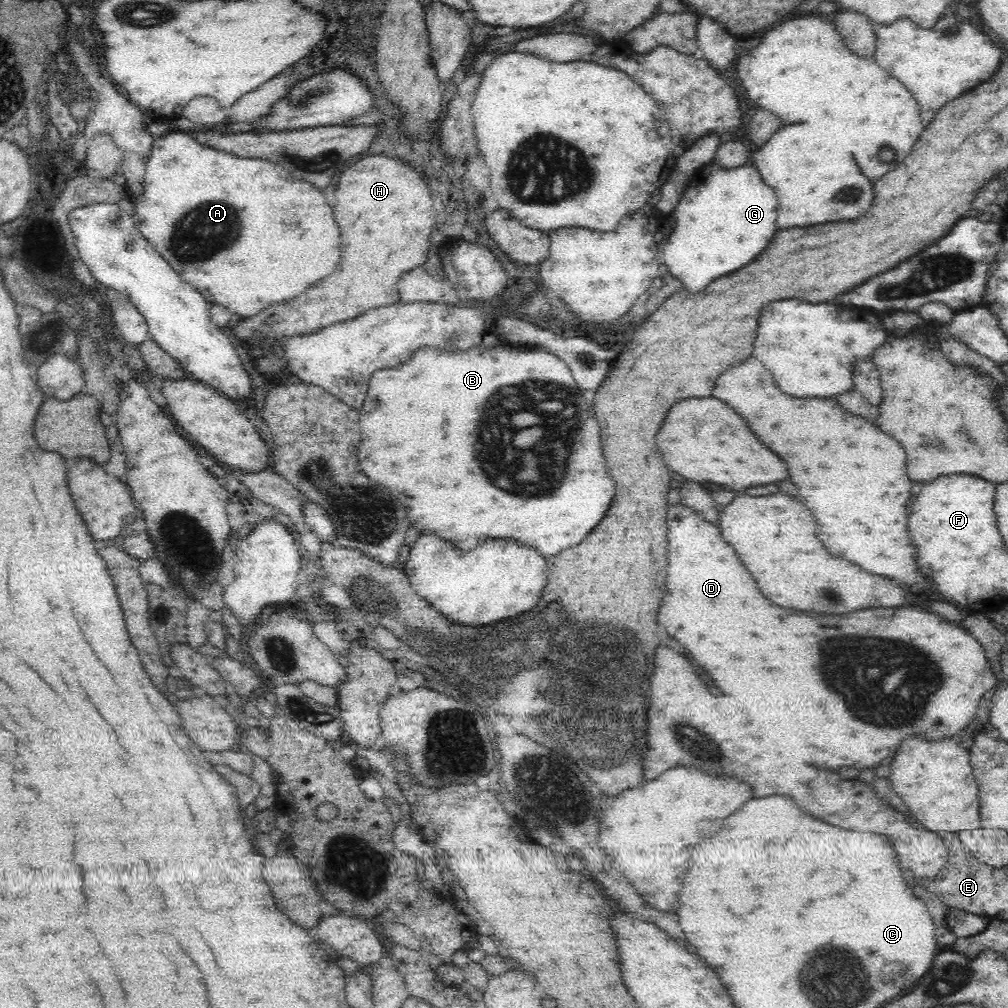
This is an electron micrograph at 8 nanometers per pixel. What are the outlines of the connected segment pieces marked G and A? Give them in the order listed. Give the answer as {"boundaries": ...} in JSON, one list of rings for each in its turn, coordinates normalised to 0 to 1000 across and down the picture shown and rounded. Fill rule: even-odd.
{"boundaries":[[[[704,161],[694,167],[686,176],[685,183],[675,196],[675,200],[669,206],[668,214],[671,224],[667,234],[663,236],[663,242],[658,244],[659,262],[662,268],[675,279],[676,286],[685,290],[697,289],[706,278],[727,271],[729,268],[746,261],[750,254],[764,242],[768,230],[770,230],[770,206],[772,198],[764,185],[760,185],[747,163],[733,165],[729,168],[716,168]],[[695,169],[704,171],[703,175],[696,175]]],[[[165,131],[153,139],[150,149],[151,151],[144,161],[146,170],[142,179],[143,193],[141,193],[141,198],[134,202],[134,212],[128,217],[132,221],[132,226],[137,227],[147,237],[159,255],[166,258],[167,262],[185,280],[188,280],[206,301],[215,300],[222,306],[226,306],[231,313],[236,312],[238,316],[242,317],[242,315],[252,313],[258,308],[262,308],[274,300],[288,298],[294,292],[300,292],[306,284],[310,284],[312,280],[329,272],[329,268],[333,266],[333,262],[337,258],[337,226],[333,224],[329,206],[323,202],[321,194],[310,183],[292,177],[280,165],[274,167],[270,161],[254,159],[254,157],[236,157],[232,153],[222,153],[218,149],[204,147],[204,145],[194,141],[188,133]]]]}

